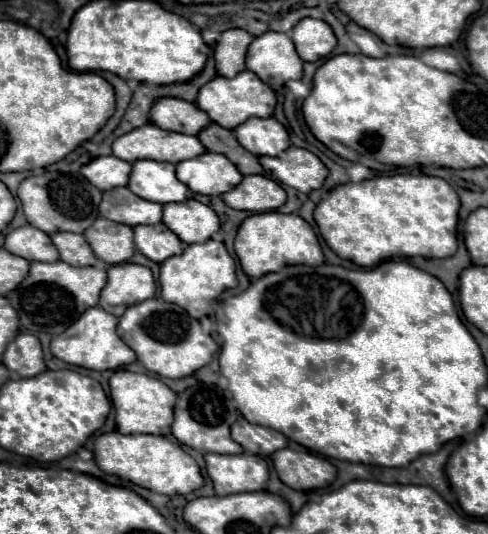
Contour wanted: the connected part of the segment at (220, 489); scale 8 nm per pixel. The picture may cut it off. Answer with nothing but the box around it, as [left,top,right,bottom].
[205,455,269,495]

